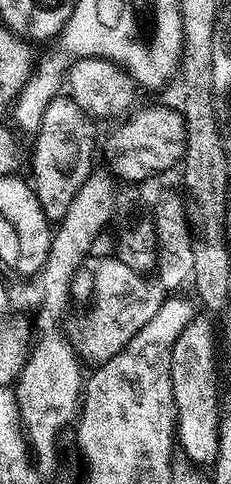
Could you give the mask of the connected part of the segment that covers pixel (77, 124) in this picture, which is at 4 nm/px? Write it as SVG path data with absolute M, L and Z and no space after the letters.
M67 95L53 96L44 106L44 113L38 118L35 126L36 142L32 145L32 178L31 184L36 191L36 198L42 207L49 223L59 223L70 211L78 187L86 183L88 176L94 172L92 165L92 147L97 146L92 136L96 129L93 118L78 107Z

